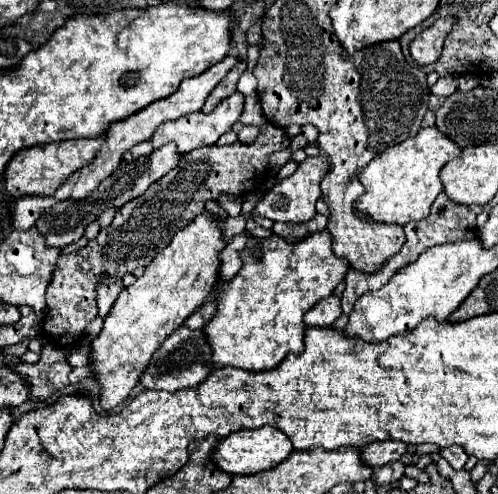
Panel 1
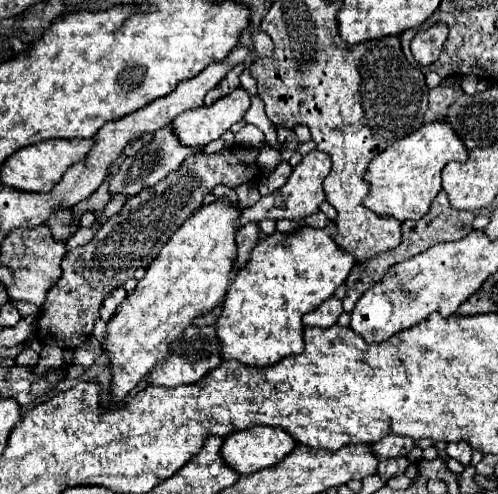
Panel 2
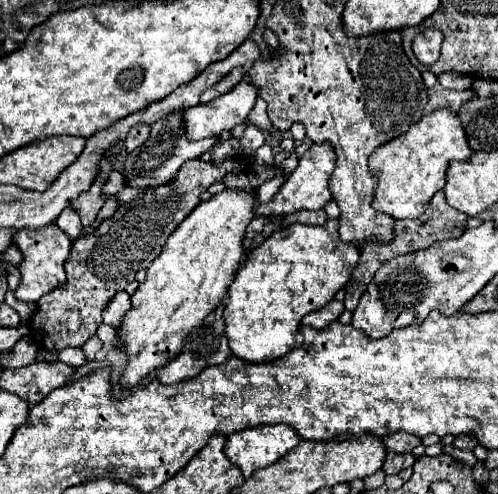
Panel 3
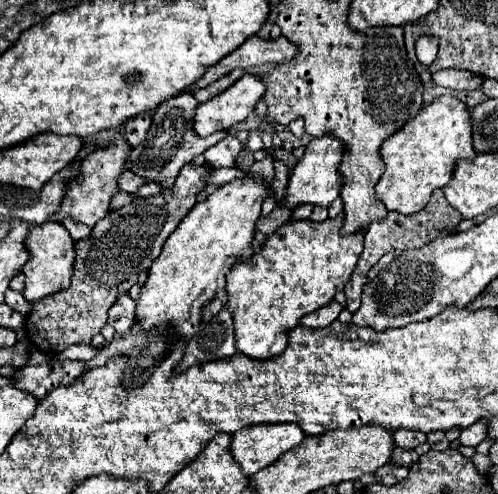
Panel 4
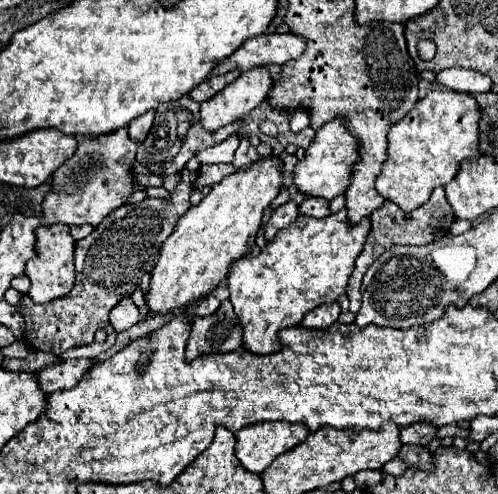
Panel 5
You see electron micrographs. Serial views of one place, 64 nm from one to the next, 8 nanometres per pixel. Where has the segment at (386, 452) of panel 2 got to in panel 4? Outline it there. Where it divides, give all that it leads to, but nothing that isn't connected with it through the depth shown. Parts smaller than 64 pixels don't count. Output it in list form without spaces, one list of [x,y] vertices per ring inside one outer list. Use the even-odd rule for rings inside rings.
[[[396,430],[392,438],[394,438],[394,444],[404,450],[414,450],[416,446],[426,442],[426,434],[412,432],[412,430]]]

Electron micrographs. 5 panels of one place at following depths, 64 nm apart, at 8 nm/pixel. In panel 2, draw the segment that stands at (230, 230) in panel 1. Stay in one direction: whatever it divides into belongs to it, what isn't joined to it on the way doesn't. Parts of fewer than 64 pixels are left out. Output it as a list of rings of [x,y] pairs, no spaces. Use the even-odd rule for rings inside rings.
[[[316,150],[316,152],[310,152],[302,158],[302,162],[294,168],[292,176],[286,180],[286,184],[278,190],[274,190],[272,194],[268,196],[262,196],[252,208],[246,208],[238,220],[236,220],[236,228],[242,228],[242,224],[248,224],[248,222],[260,222],[260,220],[280,220],[280,218],[288,218],[288,220],[300,220],[304,216],[310,216],[310,214],[316,214],[318,212],[318,206],[320,202],[326,200],[324,196],[324,190],[322,190],[322,180],[328,176],[330,172],[330,158],[328,154]]]

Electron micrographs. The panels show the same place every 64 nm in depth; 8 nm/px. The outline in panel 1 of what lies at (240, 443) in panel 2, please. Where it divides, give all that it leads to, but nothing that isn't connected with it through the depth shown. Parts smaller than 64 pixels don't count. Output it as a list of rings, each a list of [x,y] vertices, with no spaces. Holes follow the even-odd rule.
[[[260,428],[260,430],[252,430],[252,432],[232,432],[230,436],[218,440],[218,444],[212,448],[208,462],[212,462],[214,466],[218,466],[222,472],[226,474],[258,474],[264,470],[270,470],[274,466],[278,466],[282,460],[286,460],[286,456],[292,452],[292,442],[288,440],[288,436],[276,428]]]

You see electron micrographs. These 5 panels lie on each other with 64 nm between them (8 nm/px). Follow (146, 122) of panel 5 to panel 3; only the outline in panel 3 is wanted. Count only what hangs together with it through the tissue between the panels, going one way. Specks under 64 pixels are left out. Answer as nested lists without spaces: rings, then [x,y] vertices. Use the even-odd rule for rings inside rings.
[[[138,124],[134,126],[130,132],[128,132],[128,138],[126,138],[126,150],[132,152],[136,150],[140,144],[144,144],[144,140],[148,140],[150,136],[150,128],[146,124]]]

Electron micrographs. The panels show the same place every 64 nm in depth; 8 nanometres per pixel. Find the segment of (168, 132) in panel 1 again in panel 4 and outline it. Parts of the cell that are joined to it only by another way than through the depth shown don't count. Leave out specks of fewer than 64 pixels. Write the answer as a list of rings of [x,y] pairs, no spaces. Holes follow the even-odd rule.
[[[244,74],[232,88],[196,106],[194,132],[198,136],[210,136],[218,130],[230,130],[234,124],[248,118],[262,96],[264,82],[252,74]]]

